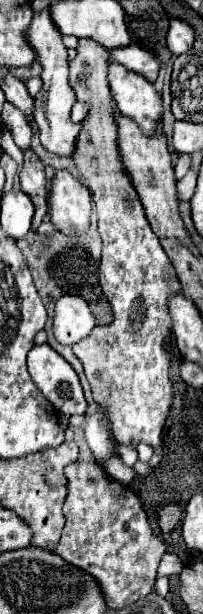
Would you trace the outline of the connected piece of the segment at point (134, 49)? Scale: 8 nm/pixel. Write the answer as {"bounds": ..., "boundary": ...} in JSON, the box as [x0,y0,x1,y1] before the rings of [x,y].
{"bounds":[108,45,160,83],"boundary":[[[130,45],[124,49],[116,49],[116,51],[108,51],[108,55],[112,55],[110,59],[114,59],[116,63],[124,63],[124,67],[132,69],[134,73],[146,77],[150,83],[156,81],[158,71],[160,71],[160,63],[154,59],[152,53],[148,53],[146,49],[138,47],[138,45]]]}

